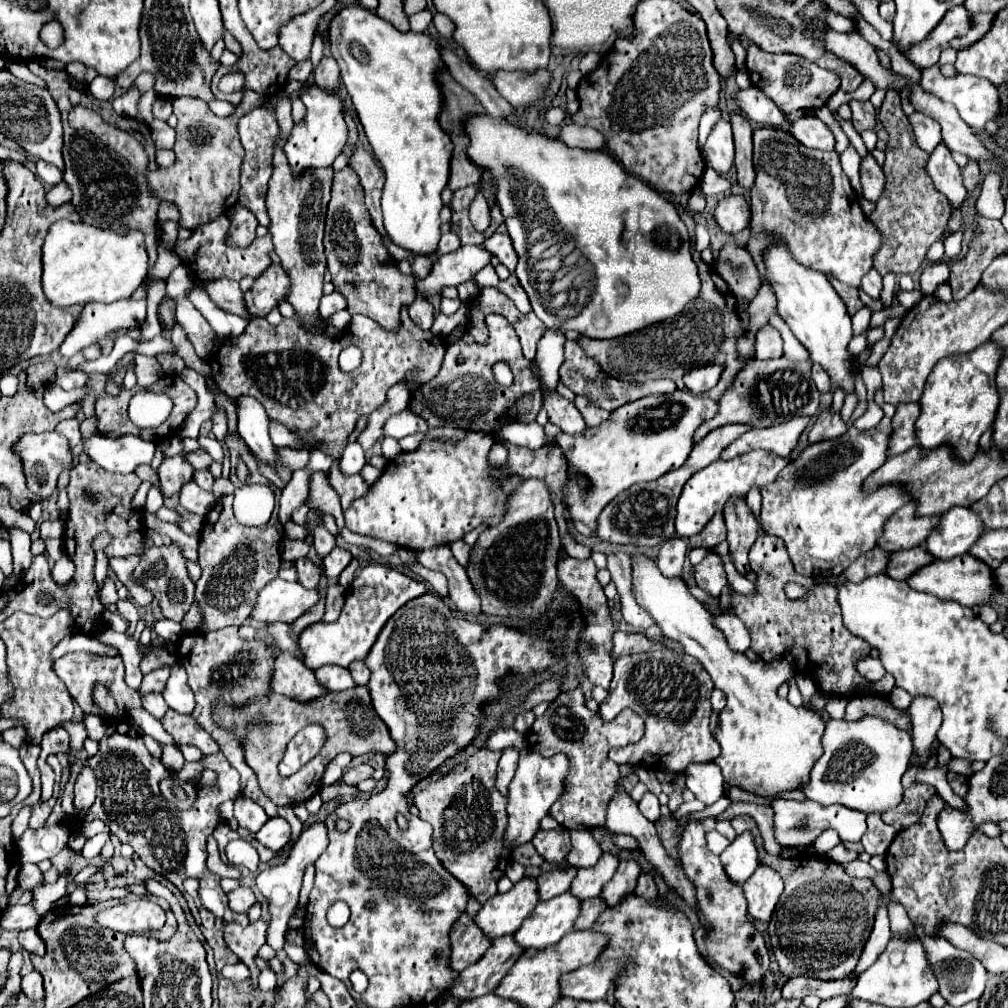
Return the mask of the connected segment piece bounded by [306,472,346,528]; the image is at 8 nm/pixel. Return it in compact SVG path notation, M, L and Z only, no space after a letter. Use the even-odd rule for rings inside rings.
M314 472L310 476L310 494L308 494L308 502L310 508L322 510L324 514L334 514L338 528L344 528L344 514L340 508L340 498L336 490L332 490L332 486L328 486L328 474L324 472Z

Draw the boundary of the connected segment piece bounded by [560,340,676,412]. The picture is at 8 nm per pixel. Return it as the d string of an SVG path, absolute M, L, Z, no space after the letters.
M566 340L564 352L566 352L566 360L564 360L562 368L560 368L560 370L562 370L562 374L560 374L562 384L564 384L566 388L570 388L576 396L586 396L594 406L600 406L602 410L608 410L608 412L620 408L622 404L628 404L628 402L634 402L634 400L638 400L638 398L644 398L644 396L648 396L648 394L674 392L674 388L676 388L672 380L652 380L652 382L644 382L644 384L626 384L626 382L622 382L622 380L616 380L616 378L604 374L604 372L600 370L598 362L596 362L594 358L588 358L588 356L584 354L582 346L578 346L576 340Z

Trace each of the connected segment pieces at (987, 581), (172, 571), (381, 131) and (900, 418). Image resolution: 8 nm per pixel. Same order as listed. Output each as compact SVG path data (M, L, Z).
M964 554L952 560L934 560L932 564L912 574L908 578L908 584L918 592L928 592L928 594L936 594L936 598L962 602L962 606L968 606L968 608L988 604L992 594L998 590L994 568L990 568L986 562L980 562L978 558L972 558L972 554Z
M152 546L140 556L140 564L132 572L132 580L146 590L152 592L152 596L160 602L164 618L182 622L186 612L190 610L194 602L194 582L188 578L186 572L186 558L180 554L178 546Z
M352 4L342 8L342 12L330 24L330 46L332 56L340 64L342 82L352 98L358 118L364 126L366 138L372 146L374 158L380 162L386 184L382 192L382 212L384 228L390 240L414 254L432 256L438 250L440 240L440 210L442 210L442 190L448 184L448 166L452 158L452 140L440 126L440 112L444 108L442 86L438 74L446 70L440 58L440 46L428 34L400 32L384 18L374 12Z
M910 402L904 406L896 406L896 416L892 418L892 442L890 442L890 454L902 454L910 450L912 446L918 446L916 438L916 418L920 416L920 404Z

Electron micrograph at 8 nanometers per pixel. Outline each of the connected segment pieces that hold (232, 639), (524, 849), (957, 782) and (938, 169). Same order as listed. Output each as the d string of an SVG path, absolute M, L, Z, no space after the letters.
M228 626L224 630L216 630L216 632L208 632L208 634L184 634L178 642L180 650L180 664L186 668L188 672L188 684L196 696L196 710L192 712L192 716L196 718L196 722L200 722L200 726L204 726L222 746L224 756L228 758L228 762L240 772L240 786L242 786L242 794L252 798L254 802L258 802L268 816L282 816L290 822L292 826L292 840L280 850L284 854L290 853L290 848L294 846L296 838L300 836L304 824L296 818L292 806L276 806L260 788L256 782L256 774L248 772L248 764L244 762L244 754L242 754L242 744L240 740L236 740L236 736L230 736L222 726L218 726L214 722L214 706L216 702L220 702L220 698L224 698L224 702L228 702L230 706L248 706L248 702L252 702L252 698L258 696L268 696L272 694L268 690L268 678L272 678L272 662L276 660L274 650L262 642L262 640L244 640L238 632L236 626Z
M532 842L522 844L512 852L512 860L522 866L542 866L546 860L536 852Z
M948 772L948 784L952 786L952 790L958 794L958 796L962 796L964 798L964 794L968 792L968 778L966 776L960 776L960 774L956 774L956 772Z
M942 142L930 154L928 174L930 174L932 182L934 182L934 186L942 194L946 194L948 200L952 200L952 208L958 210L962 200L964 200L964 196L966 196L966 188L962 184L962 170L954 162L952 152Z

